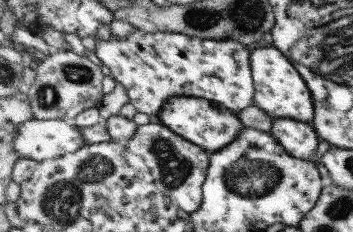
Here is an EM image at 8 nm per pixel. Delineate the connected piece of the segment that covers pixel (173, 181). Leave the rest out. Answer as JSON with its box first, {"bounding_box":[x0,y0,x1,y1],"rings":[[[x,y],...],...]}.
{"bounding_box":[128,123,212,215],"rings":[[[160,123],[139,125],[132,139],[128,140],[130,151],[143,156],[151,168],[155,182],[168,197],[188,215],[199,210],[203,202],[203,185],[207,178],[212,152],[178,135],[172,128]]]}

